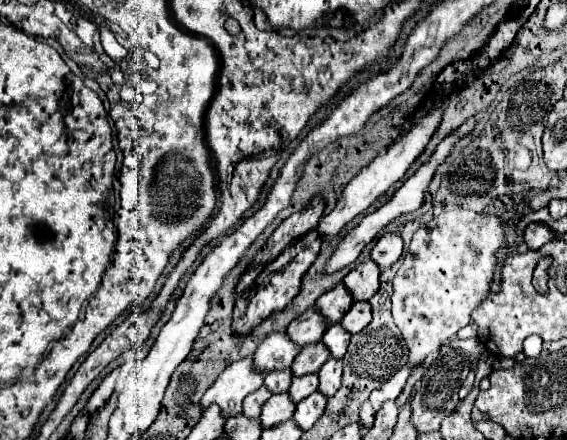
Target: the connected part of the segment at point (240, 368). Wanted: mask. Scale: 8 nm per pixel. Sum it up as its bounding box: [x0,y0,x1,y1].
[201,358,263,418]

